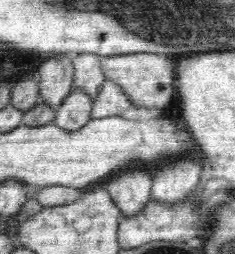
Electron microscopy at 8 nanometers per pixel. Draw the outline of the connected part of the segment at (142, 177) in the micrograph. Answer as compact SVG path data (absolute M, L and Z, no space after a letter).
M135 168L119 172L107 180L104 186L121 214L137 214L151 199L152 174L150 170Z

